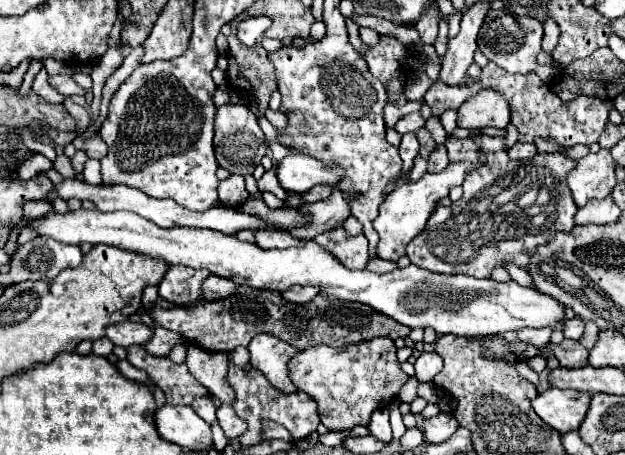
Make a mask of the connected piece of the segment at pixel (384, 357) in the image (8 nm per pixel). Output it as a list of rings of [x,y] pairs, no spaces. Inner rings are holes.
[[[384,337],[370,339],[368,343],[346,345],[340,349],[316,345],[296,353],[290,359],[288,369],[292,383],[318,403],[320,421],[330,431],[368,425],[370,415],[380,407],[388,407],[408,379],[396,359],[394,341]]]

